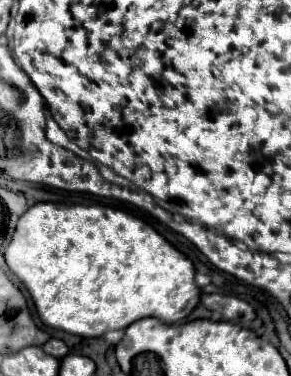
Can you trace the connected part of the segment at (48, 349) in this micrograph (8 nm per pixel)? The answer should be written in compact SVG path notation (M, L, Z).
M49 339L45 345L43 345L43 351L57 357L57 359L63 359L67 355L67 345L61 341L61 339Z

